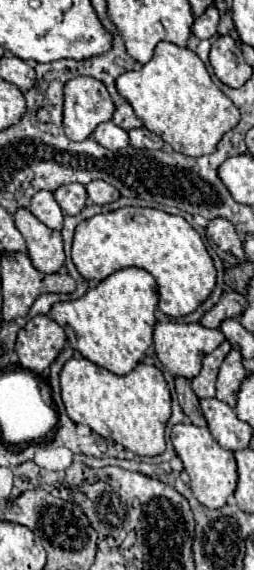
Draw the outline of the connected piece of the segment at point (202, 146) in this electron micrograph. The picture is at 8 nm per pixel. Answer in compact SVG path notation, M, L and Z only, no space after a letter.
M159 42L153 58L141 70L129 70L117 76L115 86L149 132L161 136L175 152L187 156L211 154L221 134L237 124L235 104L213 84L201 58L189 48L171 42Z

